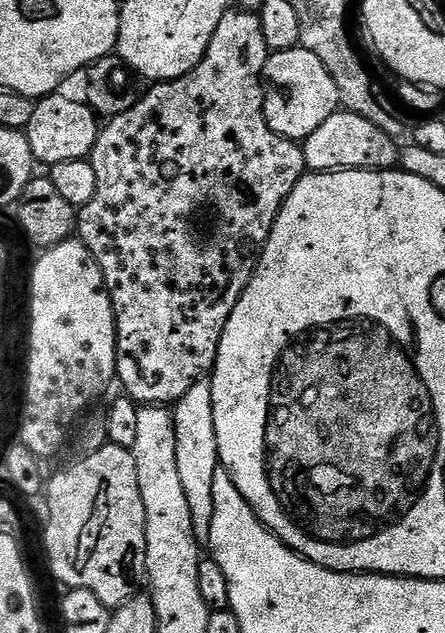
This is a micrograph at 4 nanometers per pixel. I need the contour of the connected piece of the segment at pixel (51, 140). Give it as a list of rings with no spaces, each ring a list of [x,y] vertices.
[[[57,92],[39,99],[26,131],[33,159],[37,163],[45,162],[45,167],[48,168],[54,164],[62,164],[62,160],[88,158],[102,129],[97,113],[87,101],[75,102],[74,99],[63,98],[62,95],[63,93]]]

